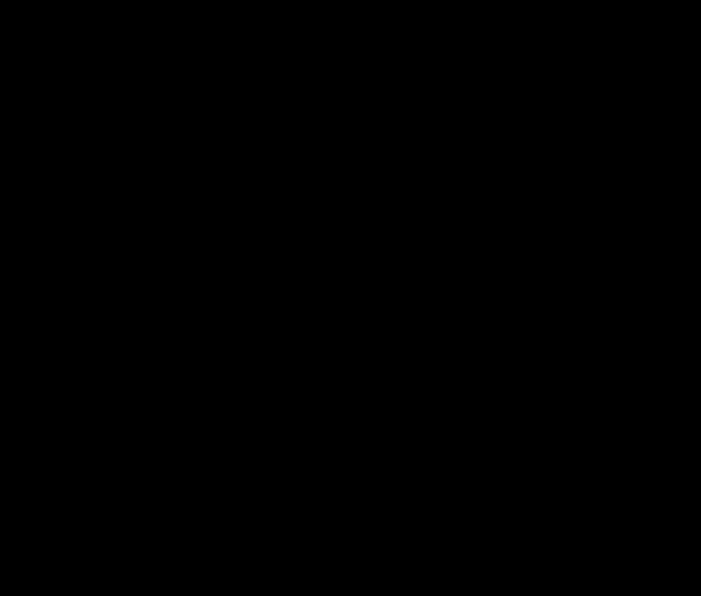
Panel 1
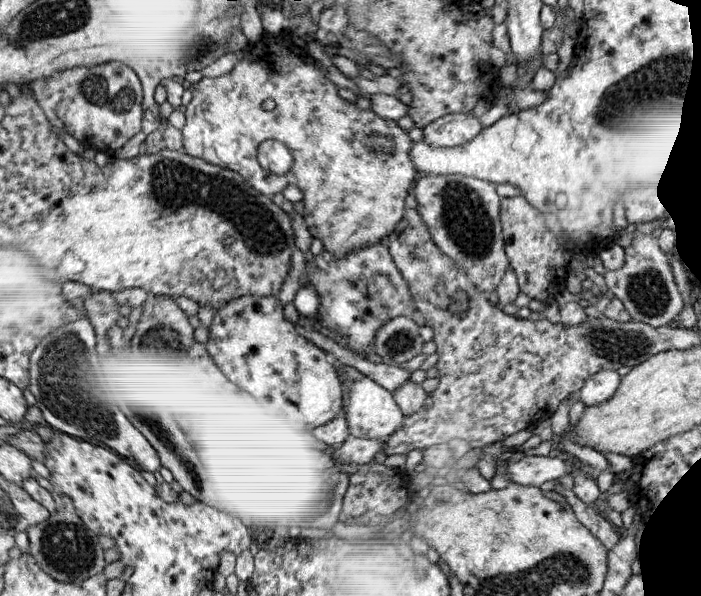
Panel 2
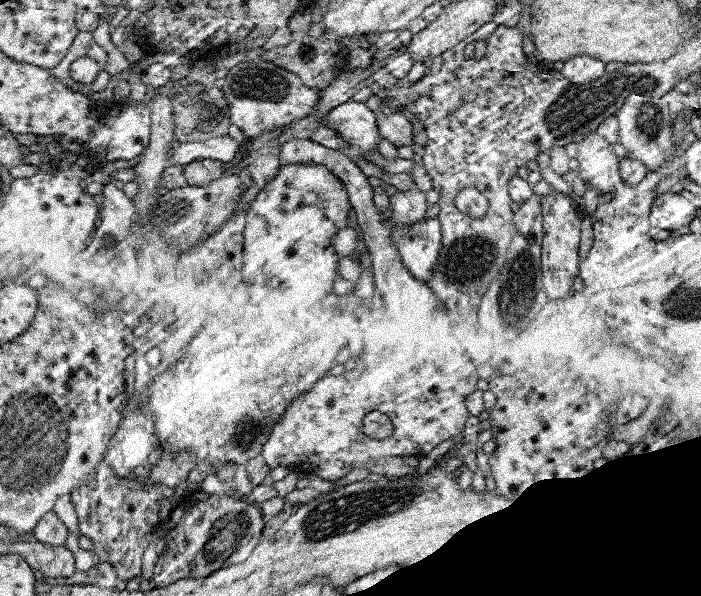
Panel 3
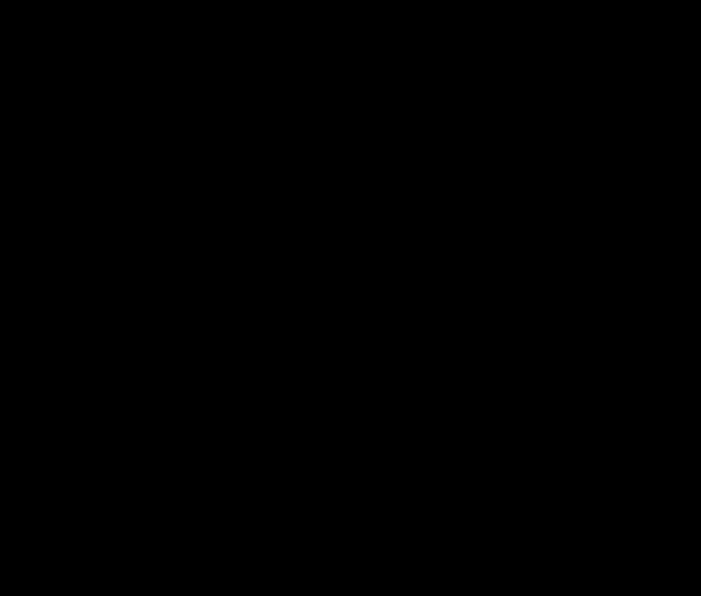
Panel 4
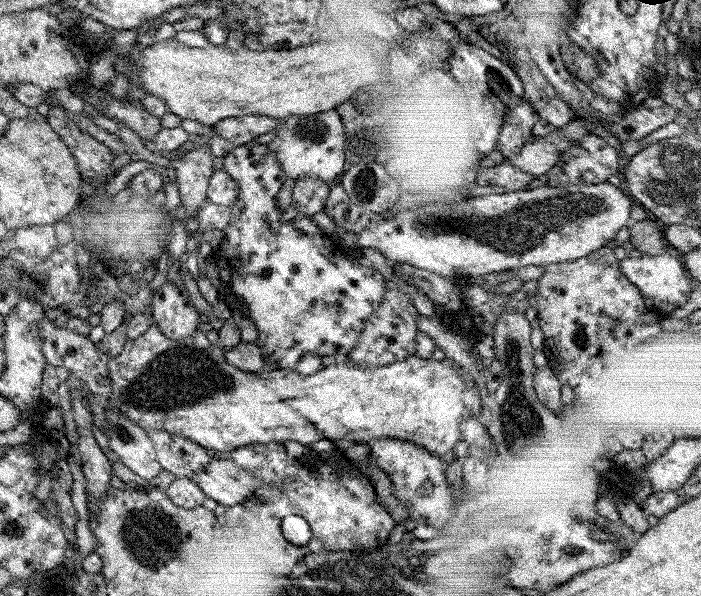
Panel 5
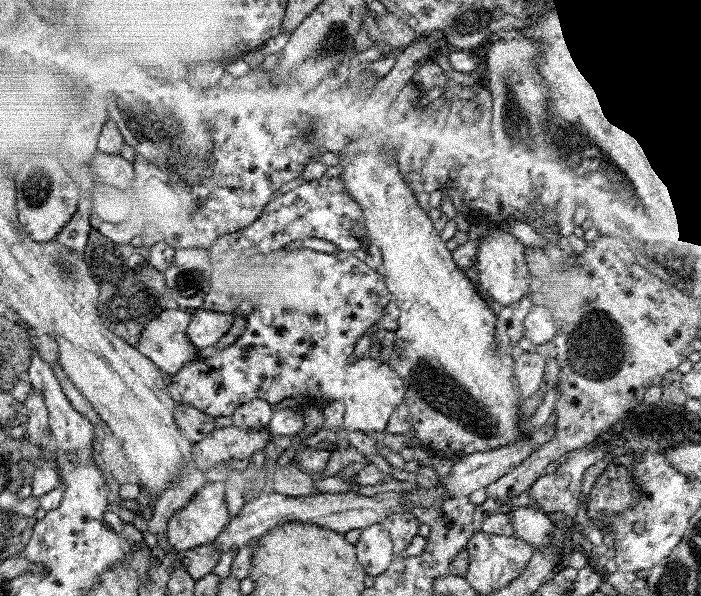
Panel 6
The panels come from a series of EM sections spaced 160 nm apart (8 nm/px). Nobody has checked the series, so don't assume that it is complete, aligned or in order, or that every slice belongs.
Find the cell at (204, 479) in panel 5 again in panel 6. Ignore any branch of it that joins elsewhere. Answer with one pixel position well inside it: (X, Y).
(501, 266)

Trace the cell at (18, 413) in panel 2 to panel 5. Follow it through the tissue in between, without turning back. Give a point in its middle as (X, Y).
(660, 275)

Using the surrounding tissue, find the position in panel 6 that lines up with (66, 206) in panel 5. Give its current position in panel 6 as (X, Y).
(334, 541)

